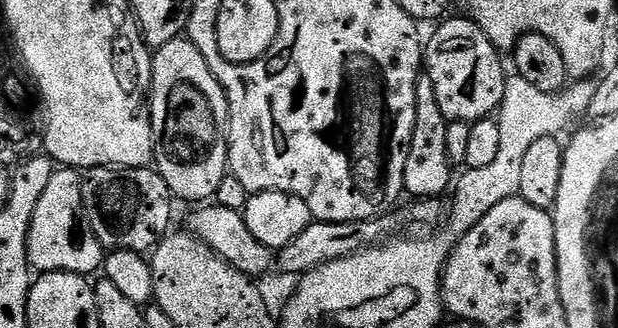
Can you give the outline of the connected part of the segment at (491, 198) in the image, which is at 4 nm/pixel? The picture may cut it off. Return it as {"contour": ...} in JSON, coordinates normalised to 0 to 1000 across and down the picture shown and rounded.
{"contour":[[[835,232],[817,241],[817,277],[811,308],[811,332],[803,351],[807,378],[807,463],[790,512],[773,518],[754,515],[752,555],[741,552],[731,591],[739,607],[739,628],[728,625],[723,640],[723,680],[735,729],[752,723],[759,701],[765,701],[796,628],[822,604],[838,601],[840,534],[846,515],[846,485],[859,454],[866,427],[893,421],[906,412],[906,396],[919,390],[926,372],[934,372],[951,351],[956,302],[963,296],[966,250],[960,244],[934,244],[906,287],[872,280],[866,256],[853,256],[853,244]]]}

